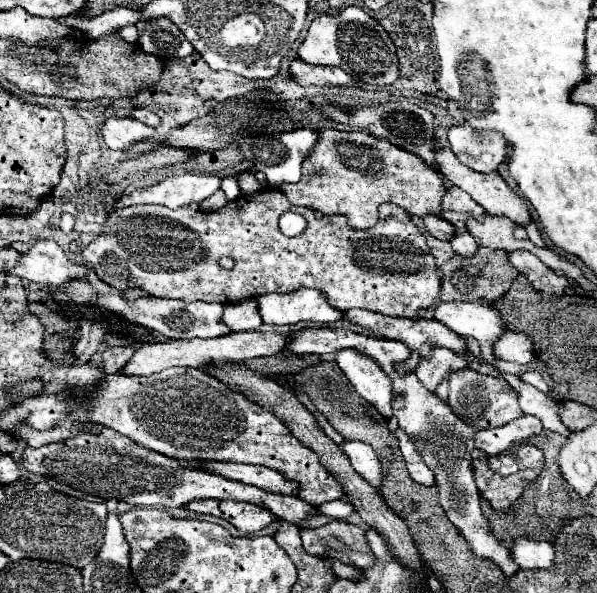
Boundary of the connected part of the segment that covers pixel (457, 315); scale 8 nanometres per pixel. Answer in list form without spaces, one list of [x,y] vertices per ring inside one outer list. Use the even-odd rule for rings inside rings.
[[[452,301],[452,303],[436,303],[434,319],[444,323],[448,329],[458,335],[468,335],[478,339],[482,358],[492,365],[492,343],[506,331],[500,313],[492,309],[492,303],[476,301]]]

